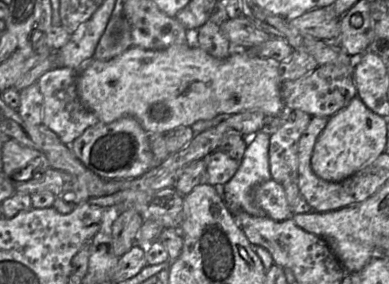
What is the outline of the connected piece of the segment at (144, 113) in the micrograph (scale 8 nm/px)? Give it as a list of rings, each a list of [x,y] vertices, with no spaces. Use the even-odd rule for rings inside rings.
[[[195,30],[187,31],[187,37],[188,39],[190,38],[192,43],[189,42],[188,44],[172,45],[166,49],[161,50],[149,50],[139,47],[131,47],[124,53],[110,61],[98,61],[93,59],[89,60],[81,69],[78,70],[79,74],[77,78],[77,92],[80,100],[87,109],[92,111],[98,117],[101,123],[109,124],[120,119],[121,117],[131,116],[139,121],[143,129],[150,136],[154,134],[166,134],[178,127],[191,127],[197,121],[210,120],[218,115],[234,115],[245,111],[259,110],[271,119],[280,116],[286,112],[283,101],[281,99],[282,82],[279,75],[280,63],[273,59],[250,57],[247,56],[244,51],[235,51],[234,49],[230,56],[228,56],[227,58],[218,59],[209,55],[198,46],[197,33]]]

